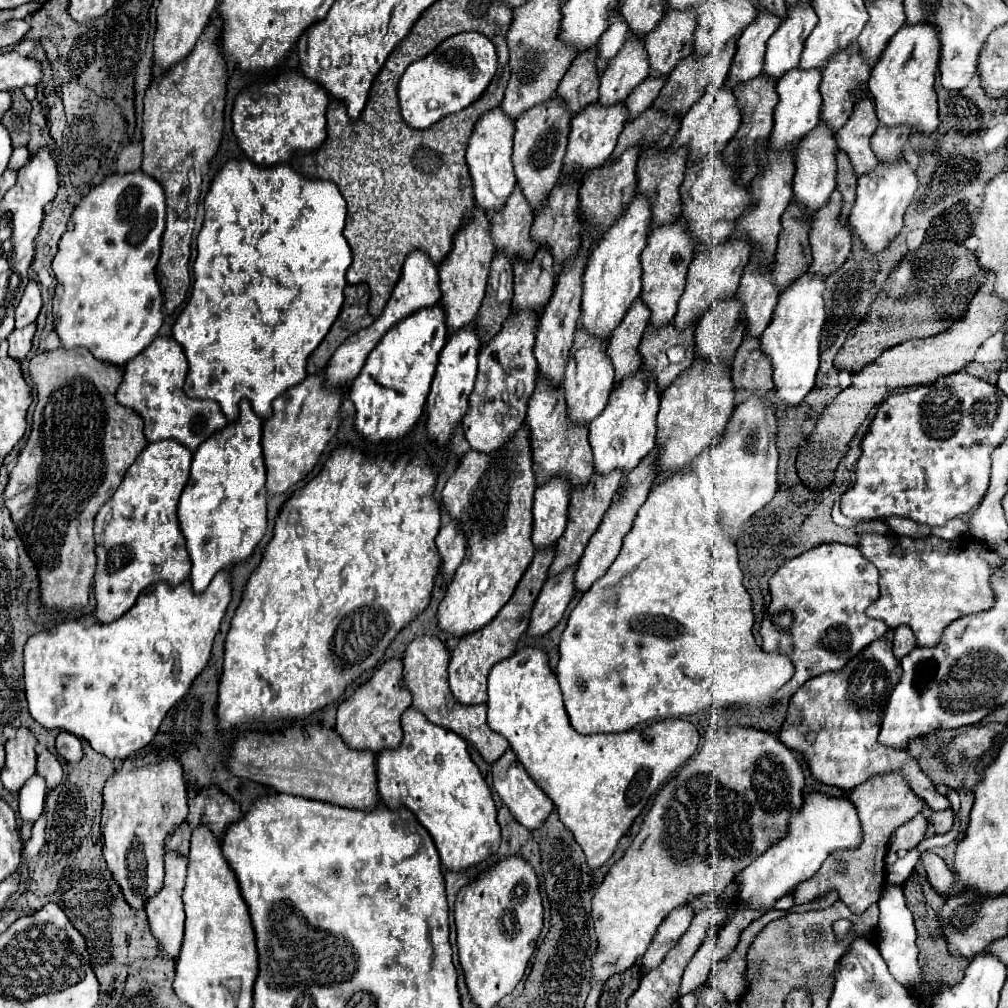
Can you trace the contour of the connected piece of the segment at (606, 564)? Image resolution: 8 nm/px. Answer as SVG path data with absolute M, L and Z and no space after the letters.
M650 454L646 456L646 462L642 462L642 466L638 466L638 470L634 470L634 474L628 474L626 478L626 486L630 486L630 494L626 494L626 498L622 498L622 502L618 502L618 506L610 506L602 524L598 526L596 534L590 538L582 558L576 564L576 572L574 572L574 590L578 594L584 594L600 576L606 574L606 570L612 566L612 562L616 560L620 546L622 546L622 538L628 534L630 530L630 520L634 520L634 514L638 512L638 506L642 506L642 502L646 500L648 492L650 492L650 474L646 474L646 466L650 466Z

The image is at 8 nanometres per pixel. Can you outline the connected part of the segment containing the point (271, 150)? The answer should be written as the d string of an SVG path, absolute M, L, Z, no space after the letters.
M296 72L278 74L242 92L232 110L234 136L256 166L288 164L296 154L318 150L326 140L326 108L330 96L316 82Z

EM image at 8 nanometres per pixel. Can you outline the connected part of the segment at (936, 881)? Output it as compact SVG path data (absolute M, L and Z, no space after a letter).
M920 852L920 862L922 868L926 870L926 878L932 890L936 890L938 894L948 894L954 886L954 876L944 864L944 860L932 852Z

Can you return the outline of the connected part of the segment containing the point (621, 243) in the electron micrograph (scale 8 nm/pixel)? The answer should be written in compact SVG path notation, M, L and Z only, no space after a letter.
M636 196L624 216L602 236L598 246L592 248L588 262L584 266L582 276L582 314L580 314L580 328L596 336L602 342L608 342L612 332L624 320L628 308L640 296L640 252L646 246L648 238L648 224L650 224L650 210L648 202L642 196Z

